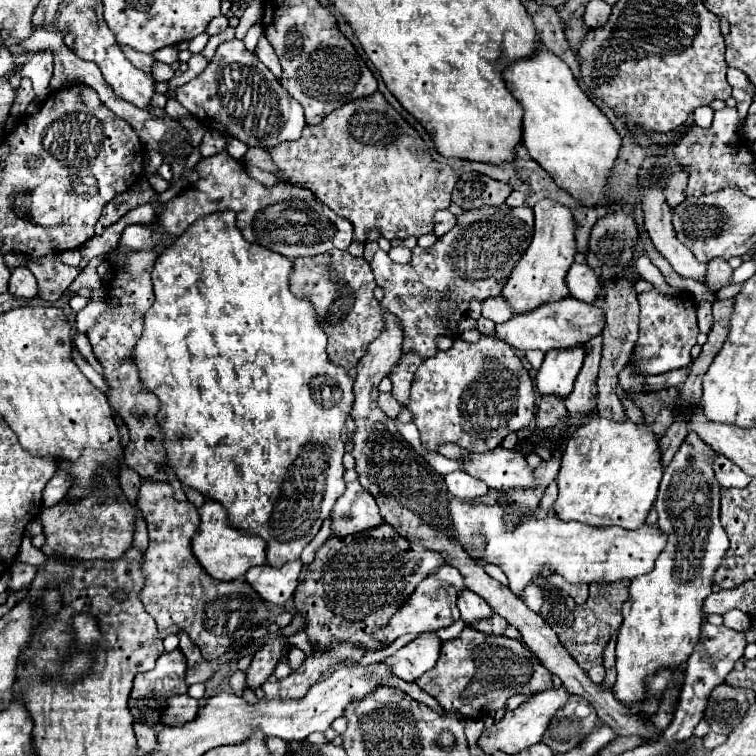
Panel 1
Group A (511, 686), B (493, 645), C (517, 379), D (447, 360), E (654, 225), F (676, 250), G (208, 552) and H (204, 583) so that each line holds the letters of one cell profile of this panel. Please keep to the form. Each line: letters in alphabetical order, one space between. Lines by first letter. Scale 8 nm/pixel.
A B
C D
E F
G
H

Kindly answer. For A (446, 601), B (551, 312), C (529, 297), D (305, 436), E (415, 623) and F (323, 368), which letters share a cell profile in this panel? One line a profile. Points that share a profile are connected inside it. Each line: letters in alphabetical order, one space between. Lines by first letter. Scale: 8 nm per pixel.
A E
B
C
D F

